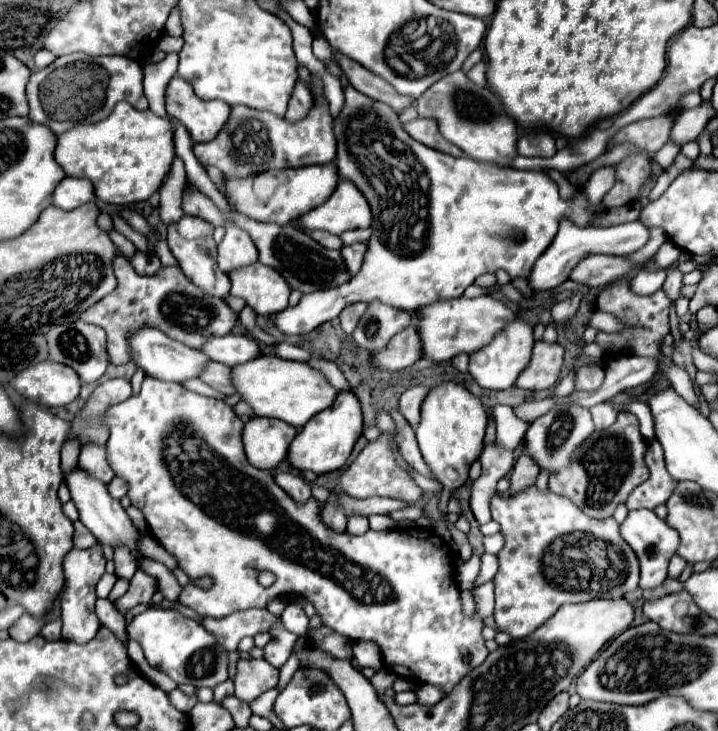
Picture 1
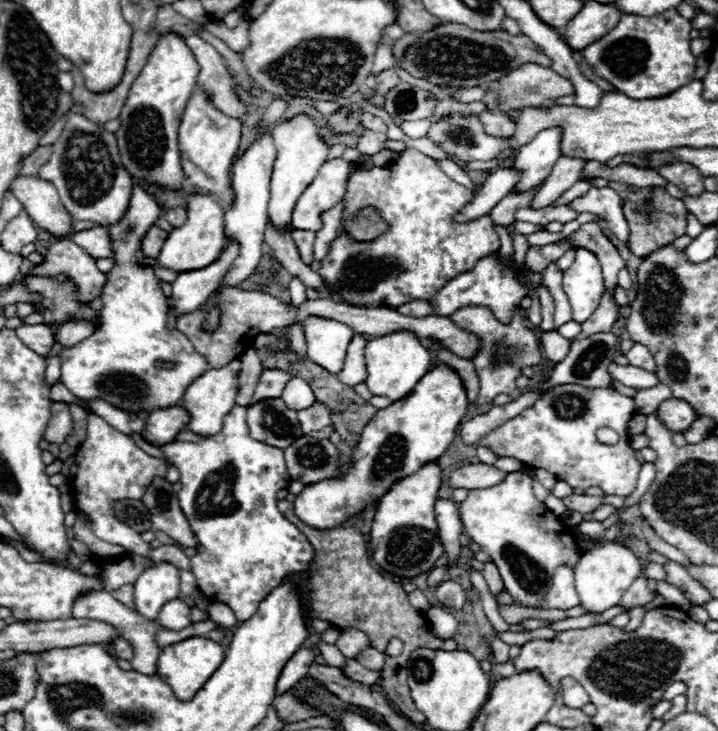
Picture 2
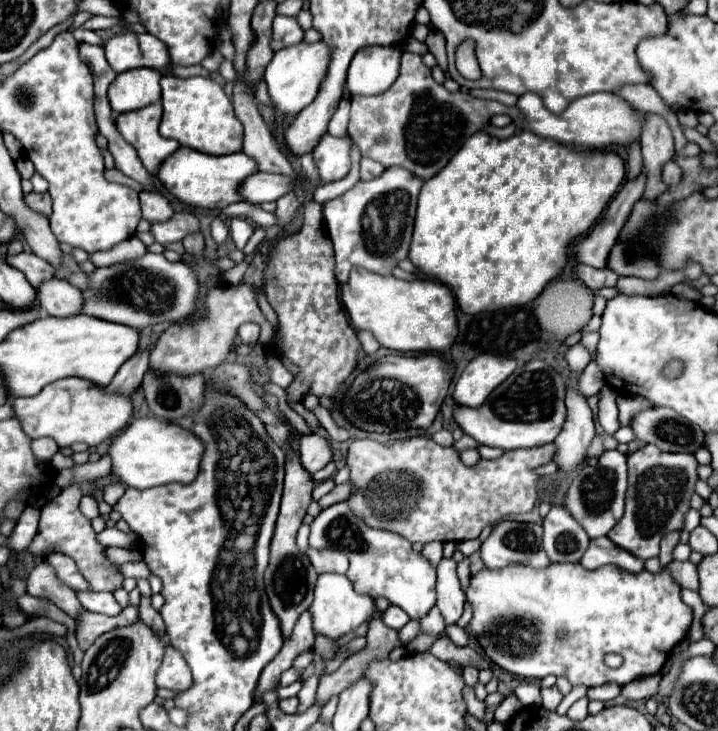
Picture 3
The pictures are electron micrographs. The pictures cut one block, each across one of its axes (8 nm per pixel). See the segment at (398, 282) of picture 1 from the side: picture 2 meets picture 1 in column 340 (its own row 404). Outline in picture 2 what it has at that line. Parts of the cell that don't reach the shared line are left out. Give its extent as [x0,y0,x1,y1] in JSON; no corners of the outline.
[60,184,316,418]

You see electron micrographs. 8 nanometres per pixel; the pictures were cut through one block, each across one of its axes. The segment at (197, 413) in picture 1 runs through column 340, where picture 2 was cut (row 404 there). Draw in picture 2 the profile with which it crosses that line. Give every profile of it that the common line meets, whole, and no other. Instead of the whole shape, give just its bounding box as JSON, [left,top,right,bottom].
[480,384,640,496]

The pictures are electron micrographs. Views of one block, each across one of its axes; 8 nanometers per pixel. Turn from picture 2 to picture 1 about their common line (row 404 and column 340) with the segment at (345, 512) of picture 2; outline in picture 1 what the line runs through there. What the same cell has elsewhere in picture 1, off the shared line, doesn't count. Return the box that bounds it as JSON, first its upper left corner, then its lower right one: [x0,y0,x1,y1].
[288,390,362,474]

